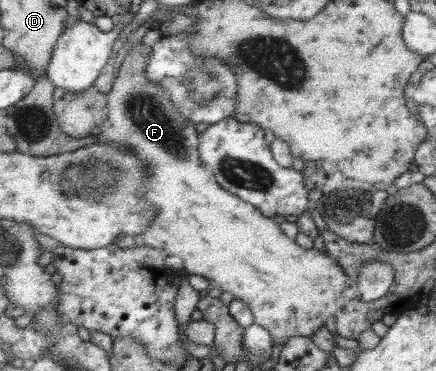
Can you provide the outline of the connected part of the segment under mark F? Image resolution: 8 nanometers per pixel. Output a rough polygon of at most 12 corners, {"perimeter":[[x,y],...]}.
{"perimeter":[[129,47],[96,142],[151,165],[141,234],[247,303],[272,345],[357,297],[217,183]]}

